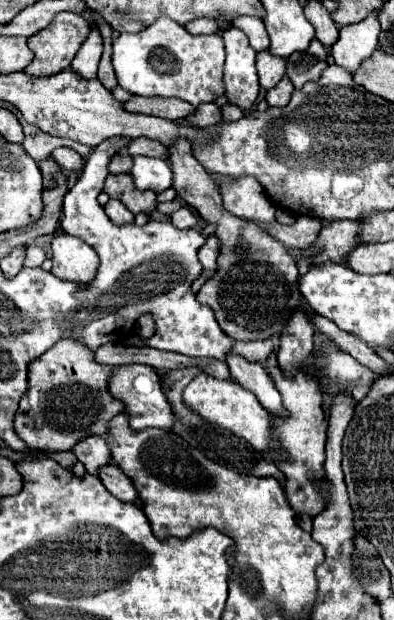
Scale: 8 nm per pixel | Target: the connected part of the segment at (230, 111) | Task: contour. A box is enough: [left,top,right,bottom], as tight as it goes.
[221,104,244,122]

